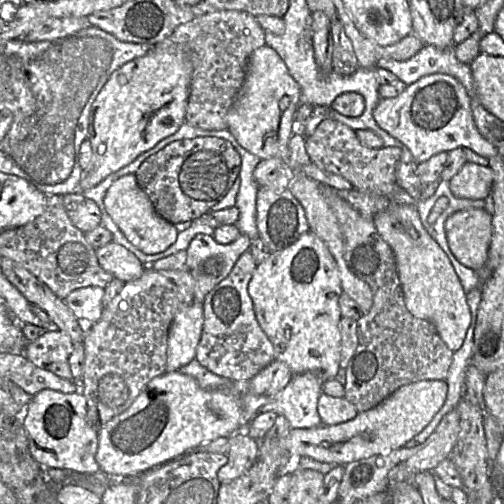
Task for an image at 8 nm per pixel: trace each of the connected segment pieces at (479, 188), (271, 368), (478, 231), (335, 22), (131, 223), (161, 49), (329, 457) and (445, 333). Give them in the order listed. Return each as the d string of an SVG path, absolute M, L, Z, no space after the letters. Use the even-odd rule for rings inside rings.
M467 161L448 183L451 193L457 198L486 199L492 189L493 171L490 167Z
M275 359L249 381L249 391L263 396L274 395L289 383L292 376L288 365Z
M484 208L458 211L445 221L449 248L465 267L478 271L488 257L492 217Z
M337 17L329 19L333 44L333 71L343 76L349 76L360 67L357 57L354 53L351 41L347 37Z
M135 173L124 175L114 181L105 194L104 204L108 214L126 238L145 254L163 252L177 240L179 231L174 224L156 212L148 195L138 185Z
M165 39L162 42L154 45L151 48L151 50L148 53L146 53L144 56L135 58L125 63L123 66L121 66L119 69L117 69L112 73L112 75L105 83L105 85L97 95L92 105L89 125L88 125L88 134L86 139L88 139L91 144L93 157L91 163L87 166L87 168L83 169L80 183L79 183L80 192L77 193L81 193L84 190L96 186L110 174L130 164L140 154L153 148L159 141L177 132L177 130L181 127L181 125L184 122L186 122L185 114L186 114L187 102L189 97L192 70L193 70L193 65L189 55L185 51L183 51L179 45L169 41L168 39Z
M422 380L402 386L376 407L359 413L346 423L291 429L287 435L287 450L292 456L310 457L337 466L386 454L404 447L429 424L445 403L447 392L447 383L441 380Z
M393 203L373 218L379 235L393 250L405 306L416 318L432 323L455 352L465 340L473 317L466 293L448 256L423 226L414 204Z

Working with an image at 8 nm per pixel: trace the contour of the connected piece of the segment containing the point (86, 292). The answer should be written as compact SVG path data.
M87 286L72 291L64 301L78 319L85 318L94 324L100 320L104 310L103 295L104 288Z

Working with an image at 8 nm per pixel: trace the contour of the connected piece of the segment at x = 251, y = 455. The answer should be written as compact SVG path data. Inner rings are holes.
M236 432L228 437L228 462L219 469L221 483L231 481L246 473L259 457L259 441L245 432Z

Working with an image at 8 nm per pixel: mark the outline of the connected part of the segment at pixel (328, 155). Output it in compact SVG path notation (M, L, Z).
M331 118L322 120L306 138L306 152L319 169L342 176L353 189L390 197L396 193L396 168L401 151L396 147L368 148L363 146L355 131Z

